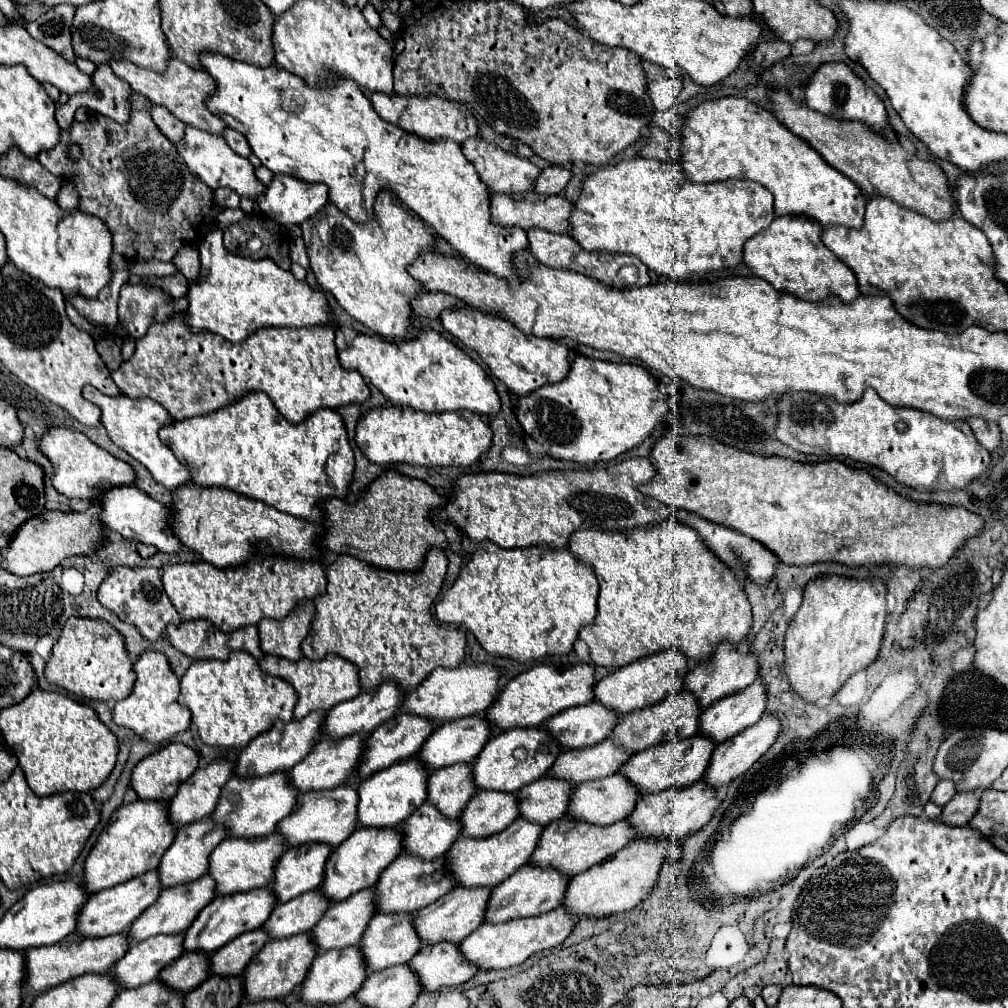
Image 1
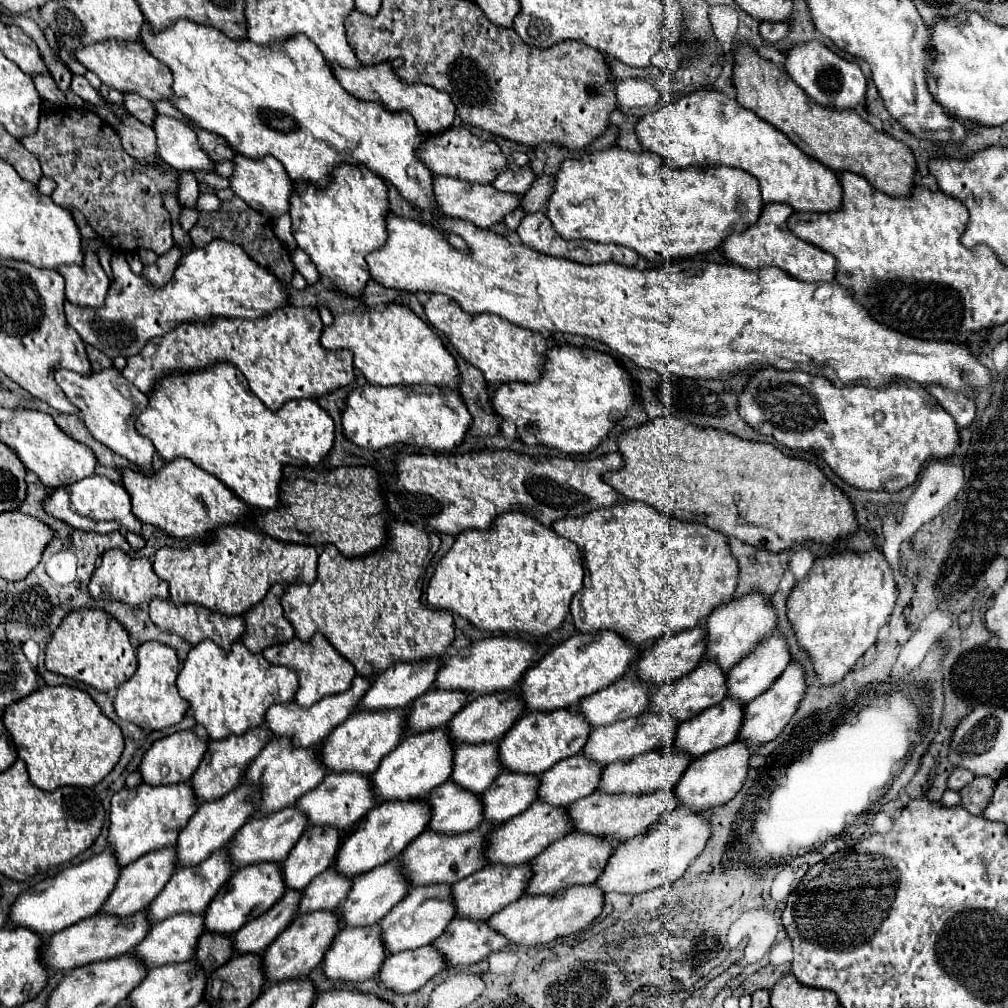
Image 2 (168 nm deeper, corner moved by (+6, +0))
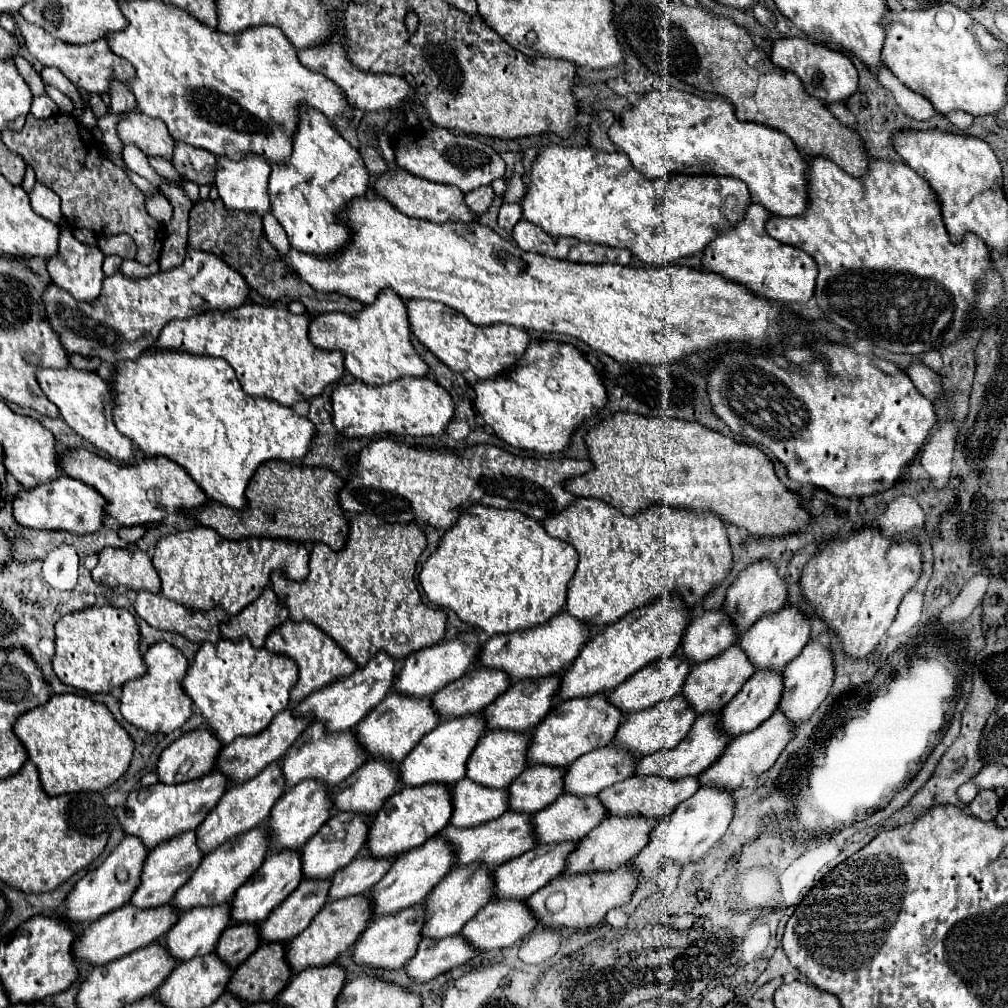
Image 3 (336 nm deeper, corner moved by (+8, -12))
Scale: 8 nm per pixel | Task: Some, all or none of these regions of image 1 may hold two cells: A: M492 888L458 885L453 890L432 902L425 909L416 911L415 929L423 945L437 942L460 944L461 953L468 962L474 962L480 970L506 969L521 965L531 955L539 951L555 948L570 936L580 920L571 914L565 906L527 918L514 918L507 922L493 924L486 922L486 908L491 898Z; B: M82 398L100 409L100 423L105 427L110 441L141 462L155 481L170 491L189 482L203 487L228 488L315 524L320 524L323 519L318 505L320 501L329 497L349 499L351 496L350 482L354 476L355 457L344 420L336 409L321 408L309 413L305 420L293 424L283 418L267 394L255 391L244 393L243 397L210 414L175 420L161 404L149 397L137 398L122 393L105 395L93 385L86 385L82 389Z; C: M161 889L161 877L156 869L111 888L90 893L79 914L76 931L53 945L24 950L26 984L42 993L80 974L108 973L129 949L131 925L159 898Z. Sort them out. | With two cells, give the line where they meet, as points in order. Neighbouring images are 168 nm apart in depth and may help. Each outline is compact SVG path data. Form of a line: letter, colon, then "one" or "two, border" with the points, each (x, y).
A: two, border (486, 922), (483, 922), (471, 931), (459, 943)
B: two, border (172, 419), (167, 425), (163, 425), (157, 431), (157, 436), (189, 473), (192, 481)
C: two, border (76, 932), (91, 937), (108, 936), (121, 932), (127, 933)

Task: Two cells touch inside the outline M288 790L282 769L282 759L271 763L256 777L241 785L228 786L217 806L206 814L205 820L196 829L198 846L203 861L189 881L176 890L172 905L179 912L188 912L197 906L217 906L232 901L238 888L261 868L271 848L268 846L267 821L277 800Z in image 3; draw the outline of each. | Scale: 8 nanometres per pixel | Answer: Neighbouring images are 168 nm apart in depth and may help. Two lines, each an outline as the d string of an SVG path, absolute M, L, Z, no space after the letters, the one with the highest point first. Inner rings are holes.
M282 759L271 763L256 777L250 778L250 780L243 782L241 785L230 784L217 806L209 814L206 814L205 820L196 829L201 853L212 852L229 838L234 838L237 834L241 834L242 831L251 830L251 828L262 825L262 823L267 823L268 817L270 817L270 810L272 810L277 800L281 798L286 790L288 790L288 785L286 785L286 779L283 774Z
M267 823L242 831L234 838L229 838L221 846L203 855L203 861L189 881L179 890L176 890L172 905L179 912L188 912L197 906L217 906L232 901L238 888L243 886L251 876L261 868L271 848L265 850L265 836L268 846Z

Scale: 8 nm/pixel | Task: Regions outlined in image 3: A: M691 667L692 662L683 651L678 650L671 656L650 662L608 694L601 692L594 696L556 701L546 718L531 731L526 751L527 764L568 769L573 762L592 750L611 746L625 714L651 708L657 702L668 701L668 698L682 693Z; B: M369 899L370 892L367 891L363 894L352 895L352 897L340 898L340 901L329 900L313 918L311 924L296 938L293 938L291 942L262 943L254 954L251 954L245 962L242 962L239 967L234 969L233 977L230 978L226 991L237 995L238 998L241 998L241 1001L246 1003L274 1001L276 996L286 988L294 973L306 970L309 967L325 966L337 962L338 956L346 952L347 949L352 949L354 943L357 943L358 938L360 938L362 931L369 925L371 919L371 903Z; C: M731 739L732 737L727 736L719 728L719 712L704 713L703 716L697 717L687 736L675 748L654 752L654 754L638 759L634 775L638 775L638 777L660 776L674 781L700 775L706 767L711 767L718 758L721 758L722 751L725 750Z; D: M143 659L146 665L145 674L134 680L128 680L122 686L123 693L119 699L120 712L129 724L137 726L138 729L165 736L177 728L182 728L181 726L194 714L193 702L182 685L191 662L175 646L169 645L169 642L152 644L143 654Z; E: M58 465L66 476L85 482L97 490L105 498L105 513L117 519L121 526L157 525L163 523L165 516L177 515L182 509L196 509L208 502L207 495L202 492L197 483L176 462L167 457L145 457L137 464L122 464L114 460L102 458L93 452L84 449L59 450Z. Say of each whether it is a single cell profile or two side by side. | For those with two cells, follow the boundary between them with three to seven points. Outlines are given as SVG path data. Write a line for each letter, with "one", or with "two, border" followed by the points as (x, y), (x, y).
A: two, border (607, 694), (609, 702), (624, 714)
B: two, border (288, 943), (285, 955), (293, 973)
C: one
D: one
E: one

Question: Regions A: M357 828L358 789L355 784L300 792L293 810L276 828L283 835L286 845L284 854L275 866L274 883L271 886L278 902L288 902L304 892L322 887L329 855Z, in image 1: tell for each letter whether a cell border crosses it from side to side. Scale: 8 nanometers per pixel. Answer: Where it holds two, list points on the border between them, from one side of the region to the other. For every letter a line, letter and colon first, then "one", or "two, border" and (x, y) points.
A: two, border (286, 847), (310, 841), (328, 843), (333, 847)

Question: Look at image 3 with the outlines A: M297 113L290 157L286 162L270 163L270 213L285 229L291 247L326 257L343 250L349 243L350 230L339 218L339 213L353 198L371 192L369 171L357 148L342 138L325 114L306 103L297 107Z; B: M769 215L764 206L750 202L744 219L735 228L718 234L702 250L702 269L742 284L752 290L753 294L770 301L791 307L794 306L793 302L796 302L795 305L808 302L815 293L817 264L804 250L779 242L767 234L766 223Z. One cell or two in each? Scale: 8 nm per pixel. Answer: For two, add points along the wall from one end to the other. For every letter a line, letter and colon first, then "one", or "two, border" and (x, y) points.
A: one
B: one

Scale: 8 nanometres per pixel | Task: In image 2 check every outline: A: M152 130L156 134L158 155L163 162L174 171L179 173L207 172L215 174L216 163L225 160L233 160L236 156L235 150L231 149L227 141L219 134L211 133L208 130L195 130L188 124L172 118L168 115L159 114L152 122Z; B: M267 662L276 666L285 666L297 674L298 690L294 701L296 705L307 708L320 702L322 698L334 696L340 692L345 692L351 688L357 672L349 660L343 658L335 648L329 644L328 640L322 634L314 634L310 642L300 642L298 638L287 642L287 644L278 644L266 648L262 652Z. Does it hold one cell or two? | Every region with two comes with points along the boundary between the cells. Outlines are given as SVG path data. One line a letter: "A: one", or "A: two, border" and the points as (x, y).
A: two, border (194, 129), (193, 131), (199, 144), (215, 163)
B: one

